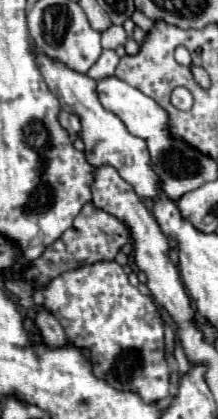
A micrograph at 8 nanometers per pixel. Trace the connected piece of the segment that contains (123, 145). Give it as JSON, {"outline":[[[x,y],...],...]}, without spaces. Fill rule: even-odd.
{"outline":[[[37,54],[37,62],[41,62],[41,72],[43,78],[49,86],[49,90],[59,98],[61,108],[69,110],[71,114],[77,114],[81,124],[83,124],[83,132],[81,138],[85,142],[85,158],[93,168],[101,168],[101,166],[113,166],[119,176],[129,182],[139,198],[155,198],[155,194],[161,194],[161,184],[157,182],[157,174],[153,174],[151,162],[149,162],[149,152],[145,150],[145,142],[137,136],[133,136],[125,124],[111,112],[107,112],[97,96],[97,80],[77,74],[73,70],[69,70],[67,66],[61,66],[61,62],[49,62],[49,58],[45,58],[45,54]]]}

